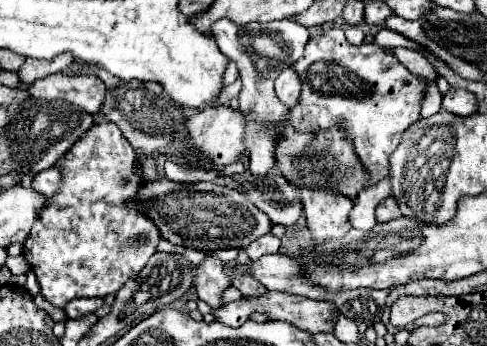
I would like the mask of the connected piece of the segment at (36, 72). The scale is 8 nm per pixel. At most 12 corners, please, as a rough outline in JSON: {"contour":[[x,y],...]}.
{"contour":[[60,53],[54,59],[26,59],[22,83],[64,71],[76,57]]}

